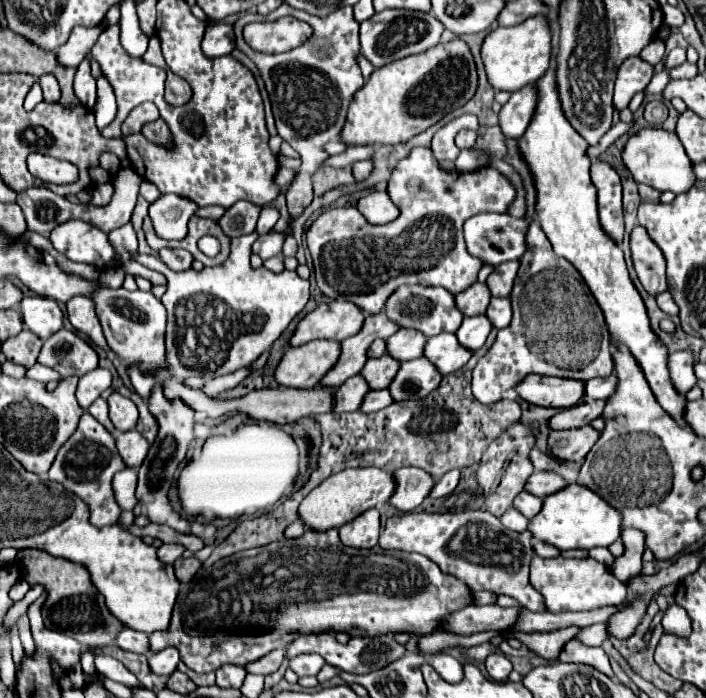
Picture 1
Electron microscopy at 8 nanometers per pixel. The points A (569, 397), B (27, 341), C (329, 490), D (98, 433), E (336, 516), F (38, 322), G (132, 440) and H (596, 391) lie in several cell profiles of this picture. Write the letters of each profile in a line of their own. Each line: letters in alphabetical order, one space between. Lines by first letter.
A
B
C E
D
F
G
H

